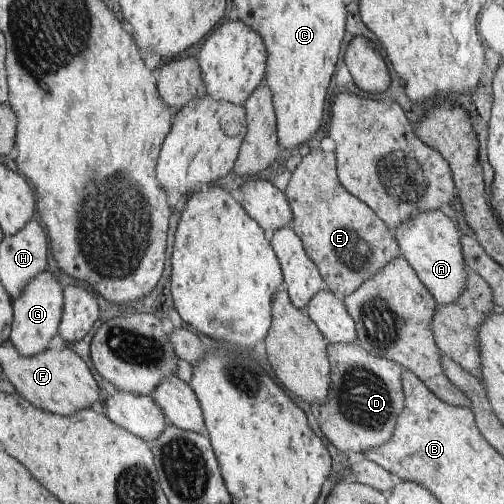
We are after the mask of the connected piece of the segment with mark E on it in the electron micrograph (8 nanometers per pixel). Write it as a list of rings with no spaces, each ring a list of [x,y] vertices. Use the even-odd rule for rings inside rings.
[[[319,147],[312,149],[302,157],[285,193],[294,212],[292,228],[302,238],[307,254],[319,267],[328,288],[337,296],[345,298],[345,296],[353,294],[364,282],[377,274],[385,264],[400,255],[393,231],[386,227],[386,224],[366,202],[363,202],[358,196],[353,196],[341,184],[338,175],[338,158],[335,152],[323,151]]]

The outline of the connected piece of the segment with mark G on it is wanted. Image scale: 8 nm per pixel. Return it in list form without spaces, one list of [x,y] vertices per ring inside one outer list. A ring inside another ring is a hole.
[[[49,270],[40,272],[25,288],[25,291],[14,299],[14,321],[12,324],[11,342],[23,356],[35,356],[47,350],[49,342],[60,332],[60,323],[64,311],[64,286],[57,276]]]

